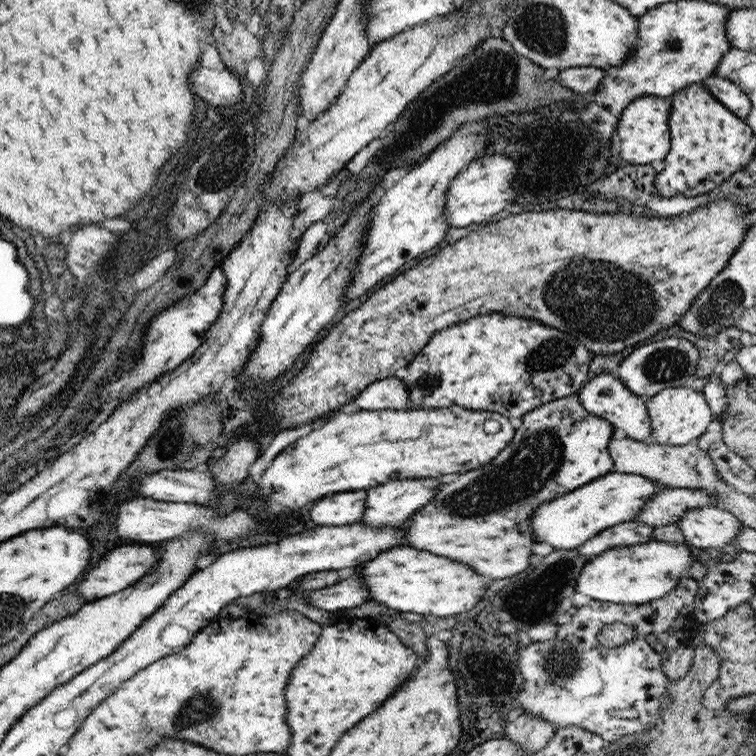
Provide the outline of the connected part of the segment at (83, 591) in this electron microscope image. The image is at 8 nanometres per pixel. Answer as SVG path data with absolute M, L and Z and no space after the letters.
M133 543L116 547L105 552L102 558L92 566L91 570L80 578L78 589L75 592L80 594L82 598L86 598L88 603L104 598L128 588L128 585L136 583L136 581L140 580L140 577L148 575L148 571L158 561L160 561L159 555L157 554L157 549L154 548L154 544Z

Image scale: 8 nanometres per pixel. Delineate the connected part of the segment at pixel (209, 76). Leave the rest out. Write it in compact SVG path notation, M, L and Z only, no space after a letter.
M199 67L192 82L200 100L210 102L212 108L234 105L244 98L240 80L227 67L224 70Z

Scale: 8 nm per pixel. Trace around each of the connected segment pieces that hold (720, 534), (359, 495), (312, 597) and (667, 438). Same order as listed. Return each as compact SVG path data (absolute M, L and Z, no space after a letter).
M716 506L690 508L677 521L677 528L686 544L698 549L732 550L739 526L744 526L730 512Z
M366 491L340 492L314 503L310 520L316 526L346 526L358 523L364 513Z
M354 576L340 580L336 586L324 588L324 590L308 591L306 593L306 604L326 610L326 612L341 613L345 609L354 608L363 602L372 600L368 596L366 584L360 584Z
M690 386L664 388L658 394L647 398L646 401L652 426L652 438L658 444L668 444L668 446L695 444L698 438L706 432L710 422L716 418L704 394Z

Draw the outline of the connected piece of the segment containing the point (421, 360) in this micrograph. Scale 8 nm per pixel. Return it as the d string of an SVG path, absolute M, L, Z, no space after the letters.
M500 312L482 314L460 322L450 328L436 332L412 359L408 367L408 376L403 378L410 392L408 410L418 408L450 408L452 404L466 410L488 410L506 416L506 418L523 418L527 412L552 400L570 396L579 391L583 382L587 382L590 352L574 336L540 324L528 318L506 316Z

